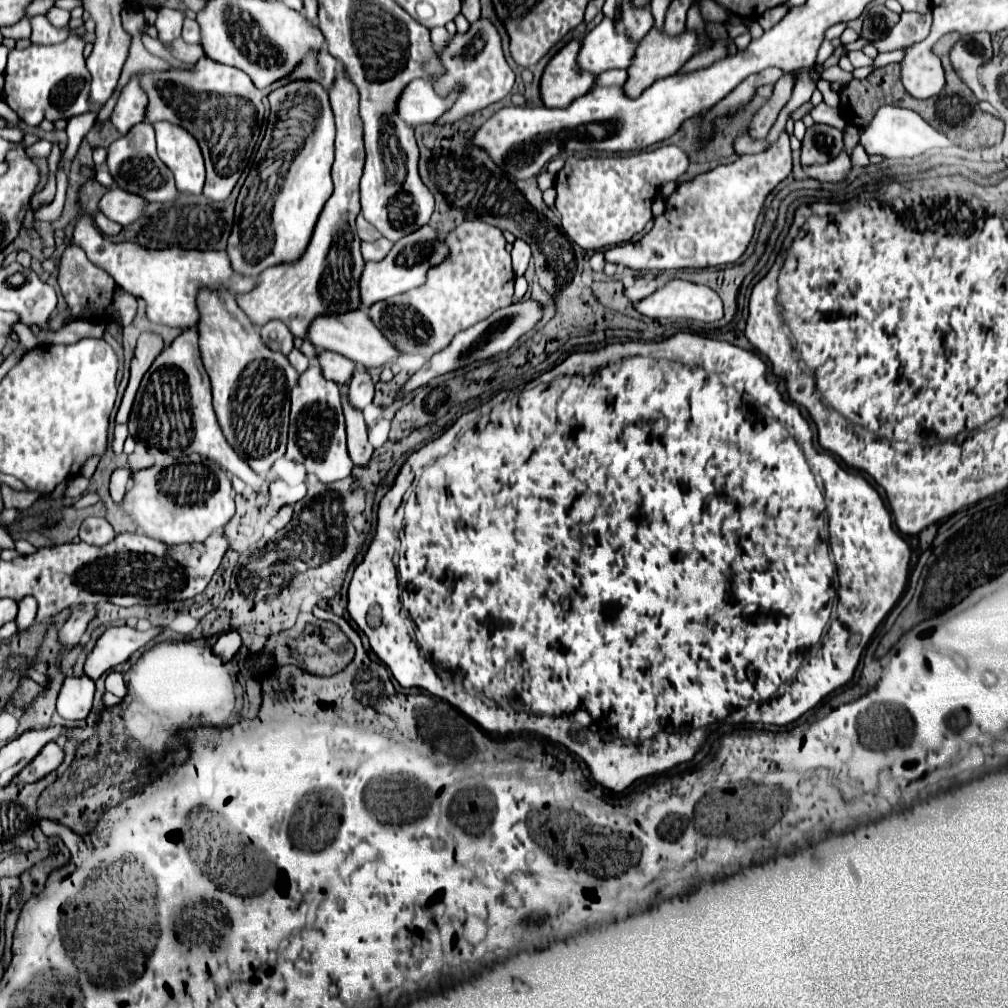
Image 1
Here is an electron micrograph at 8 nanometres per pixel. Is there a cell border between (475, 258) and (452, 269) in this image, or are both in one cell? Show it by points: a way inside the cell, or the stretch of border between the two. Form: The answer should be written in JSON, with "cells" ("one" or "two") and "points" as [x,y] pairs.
{"cells":"one","points":[[462,258]]}

